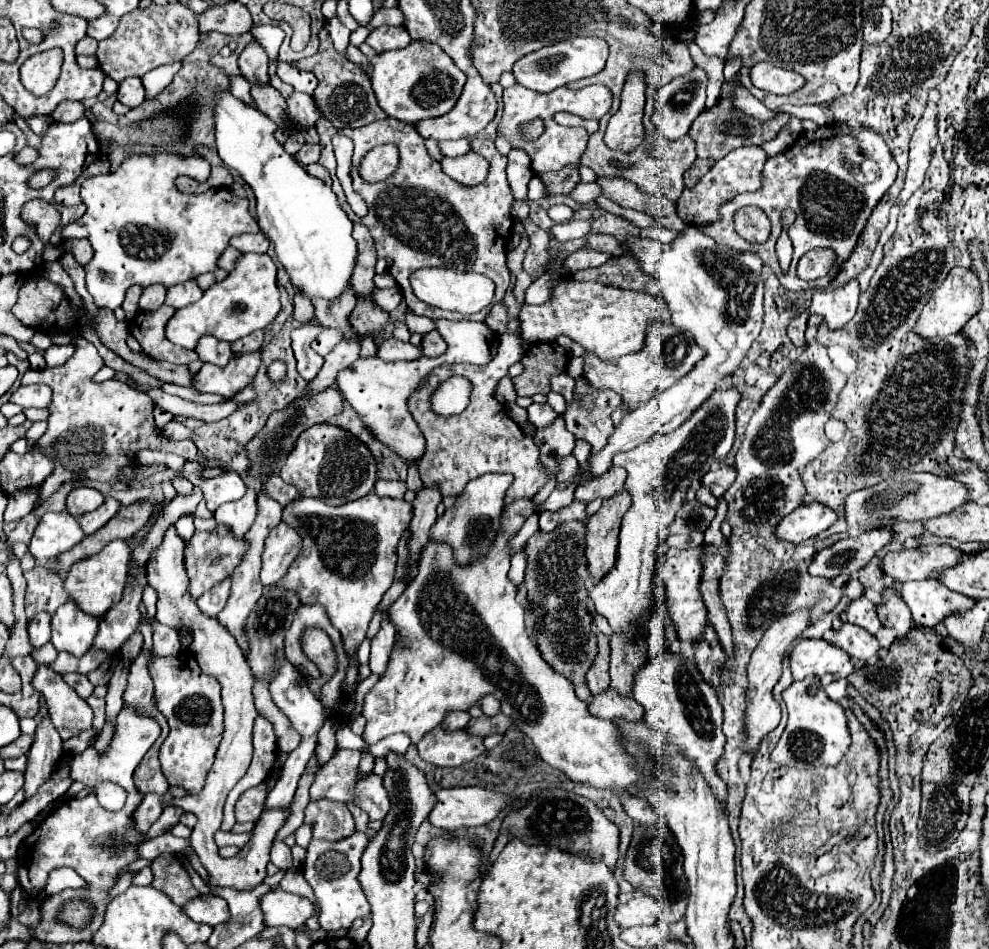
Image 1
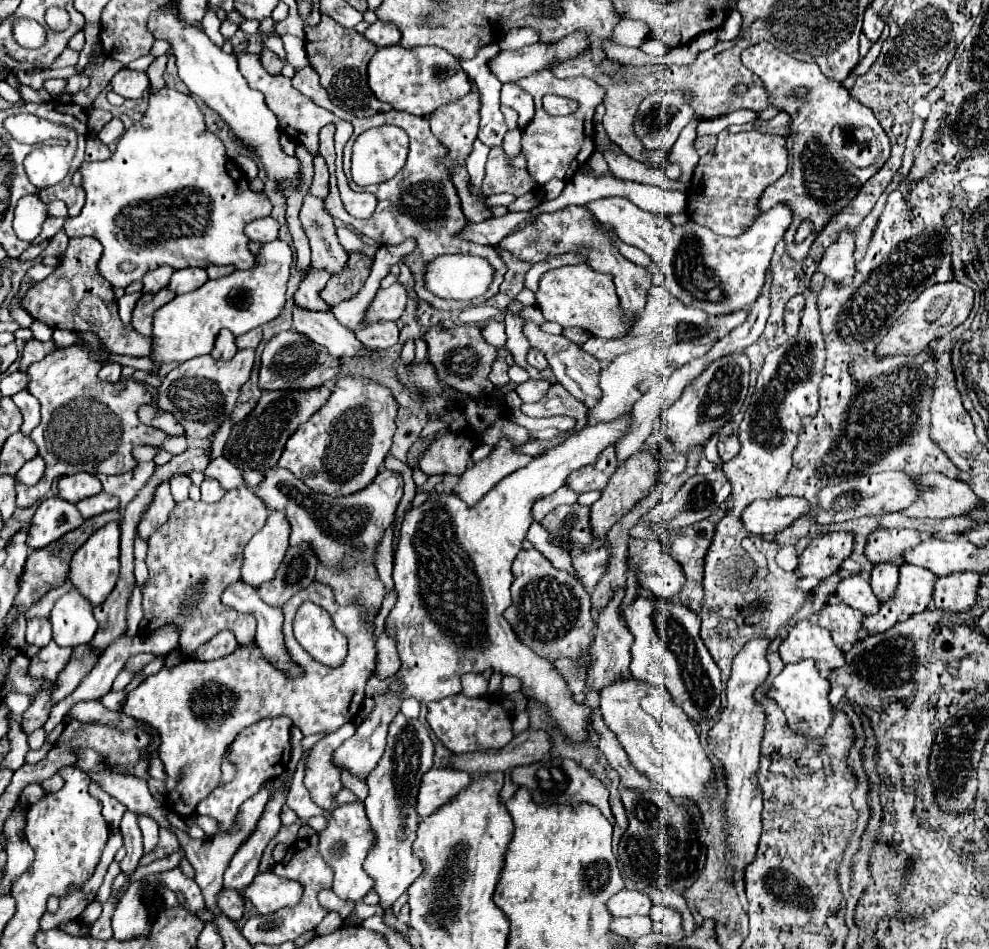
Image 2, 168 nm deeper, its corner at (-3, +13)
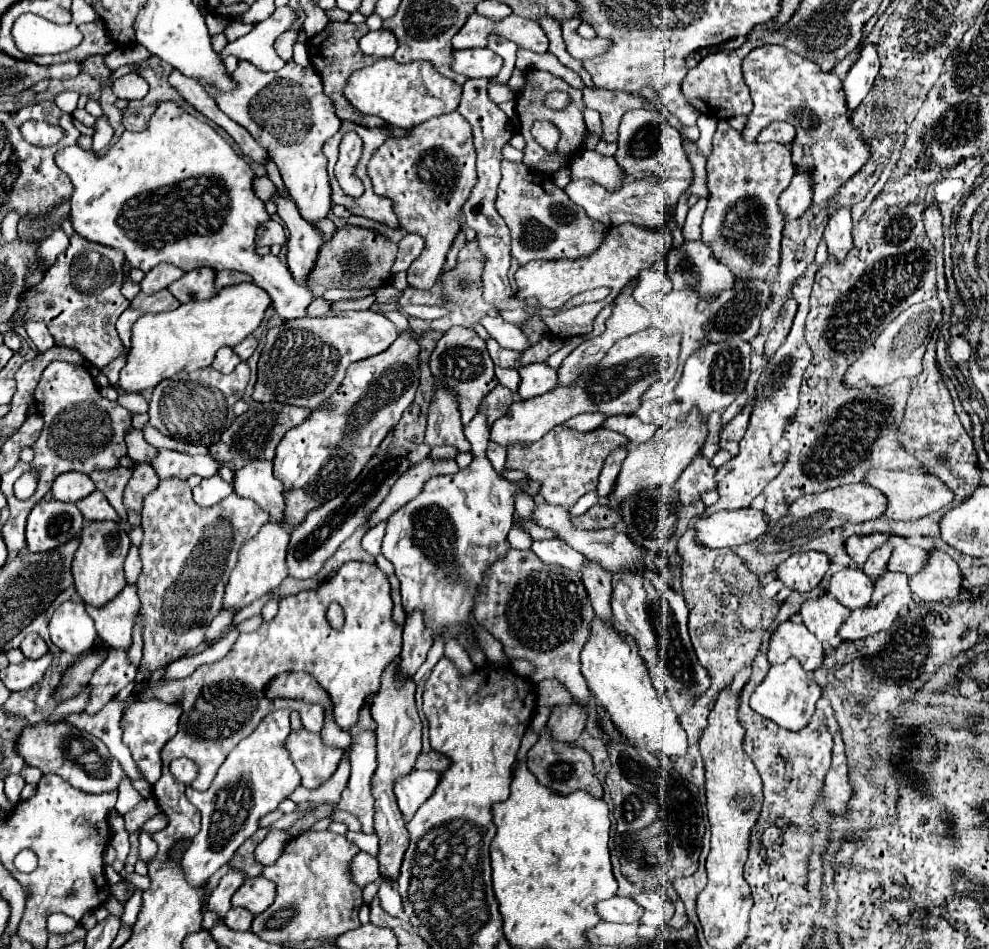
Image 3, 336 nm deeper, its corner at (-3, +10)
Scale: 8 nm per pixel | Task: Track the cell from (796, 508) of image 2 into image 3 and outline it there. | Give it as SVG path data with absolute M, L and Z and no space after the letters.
M757 509L719 511L697 521L697 541L711 549L751 543L767 533L769 517Z

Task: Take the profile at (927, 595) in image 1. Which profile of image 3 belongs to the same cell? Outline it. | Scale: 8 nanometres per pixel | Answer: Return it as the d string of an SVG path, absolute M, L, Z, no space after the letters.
M889 571L889 573L885 573L885 577L881 577L881 581L875 581L873 601L871 601L869 609L857 609L849 615L849 621L841 627L841 637L847 641L857 641L857 639L875 635L879 631L885 631L893 625L897 615L901 615L905 609L909 609L911 603L913 603L913 591L909 587L909 575Z

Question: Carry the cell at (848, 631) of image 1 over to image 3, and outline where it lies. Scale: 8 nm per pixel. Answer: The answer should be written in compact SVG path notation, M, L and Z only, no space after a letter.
M821 595L817 599L809 599L801 605L801 617L805 627L821 641L835 639L839 635L841 625L849 619L851 609L841 605L837 599L829 599L827 595Z

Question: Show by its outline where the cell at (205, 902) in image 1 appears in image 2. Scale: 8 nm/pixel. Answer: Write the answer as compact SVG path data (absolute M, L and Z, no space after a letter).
M223 890L223 892L219 894L217 904L219 904L221 912L227 914L227 916L229 916L231 920L235 920L235 922L239 922L239 920L243 918L243 914L245 914L245 900L243 900L241 894L235 892L235 890Z

